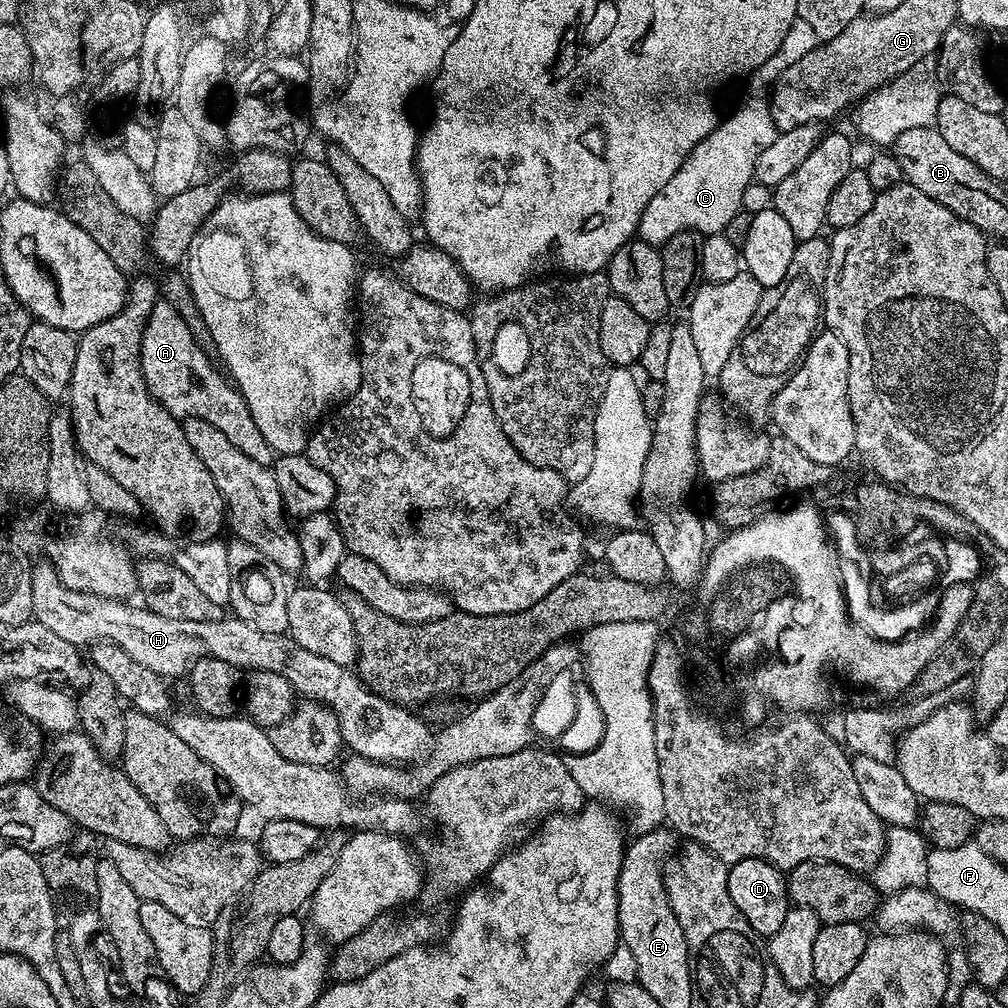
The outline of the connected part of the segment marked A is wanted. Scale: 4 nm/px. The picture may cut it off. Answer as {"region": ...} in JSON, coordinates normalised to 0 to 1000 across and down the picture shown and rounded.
{"region":[[[157,297],[145,319],[139,339],[139,366],[149,391],[160,403],[169,407],[172,413],[208,419],[208,423],[220,427],[220,431],[224,431],[224,435],[228,435],[228,438],[232,438],[232,442],[236,442],[236,446],[240,446],[244,454],[252,454],[252,458],[263,462],[269,461],[272,456],[270,444],[264,438],[264,435],[260,435],[260,427],[252,423],[252,415],[241,393],[228,380],[227,374],[210,362],[209,355],[202,348],[204,348],[203,342],[194,338],[194,332],[190,330],[188,323],[185,323],[181,312],[177,312],[177,308],[173,308],[173,304],[167,298]]]}

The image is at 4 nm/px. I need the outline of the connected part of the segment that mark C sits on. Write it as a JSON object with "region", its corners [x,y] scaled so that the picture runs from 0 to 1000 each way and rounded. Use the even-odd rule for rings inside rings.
{"region":[[[761,94],[746,95],[739,103],[734,103],[726,112],[719,114],[714,122],[710,124],[708,130],[700,133],[696,141],[685,149],[683,156],[673,165],[669,177],[661,181],[658,190],[649,192],[641,204],[641,208],[635,217],[633,227],[634,237],[640,238],[643,242],[656,244],[662,240],[667,233],[684,228],[695,232],[714,232],[719,229],[718,225],[729,216],[734,210],[734,205],[738,202],[738,193],[742,190],[742,186],[747,186],[750,174],[750,162],[752,153],[768,141],[772,133],[768,117],[765,116],[765,102]]]}

